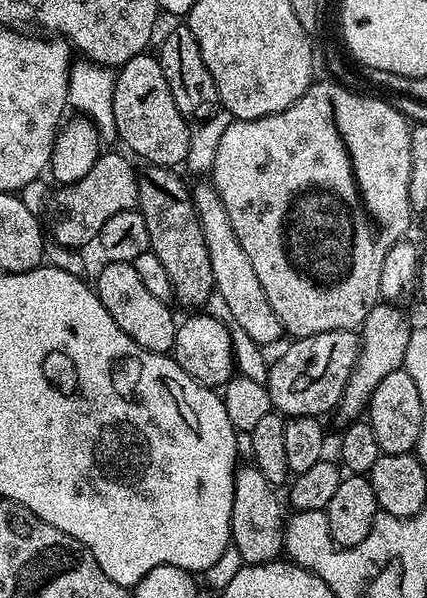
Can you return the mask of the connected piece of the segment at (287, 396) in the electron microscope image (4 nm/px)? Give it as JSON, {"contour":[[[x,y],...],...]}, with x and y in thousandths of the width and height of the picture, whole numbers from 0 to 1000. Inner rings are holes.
{"contour":[[[770,554],[768,557],[740,557],[731,564],[689,567],[681,580],[630,609],[623,622],[621,645],[635,664],[635,677],[644,689],[670,697],[691,694],[761,696],[761,687],[780,689],[792,672],[801,667],[806,644],[815,644],[824,617],[838,602],[843,585],[843,560],[827,554]]]}

